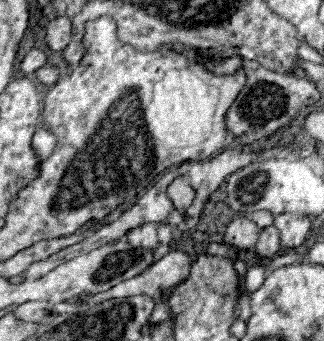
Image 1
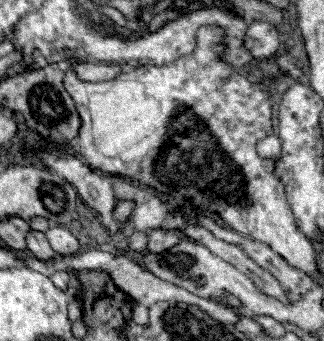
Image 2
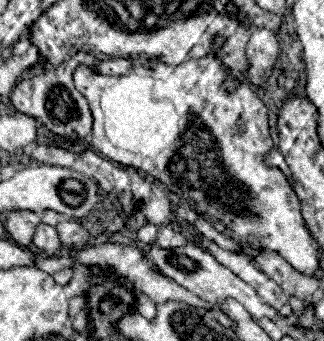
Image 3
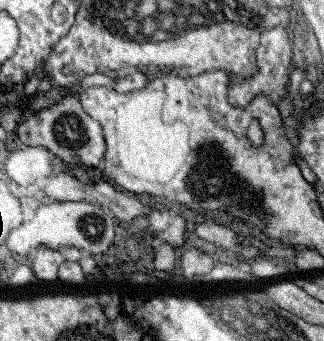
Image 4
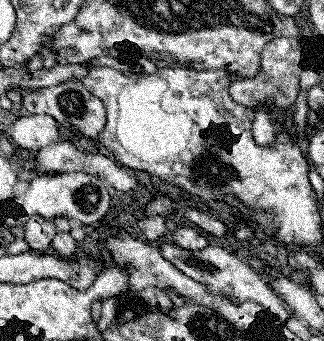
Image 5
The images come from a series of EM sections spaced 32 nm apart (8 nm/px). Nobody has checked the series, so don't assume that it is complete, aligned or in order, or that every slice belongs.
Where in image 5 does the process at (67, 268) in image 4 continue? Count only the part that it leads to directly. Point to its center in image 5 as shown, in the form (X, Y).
(65, 245)

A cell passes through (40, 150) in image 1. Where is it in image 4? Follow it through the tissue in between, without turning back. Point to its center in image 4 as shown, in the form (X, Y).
(307, 174)

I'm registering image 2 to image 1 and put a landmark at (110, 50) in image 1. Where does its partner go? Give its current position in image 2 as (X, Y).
(202, 58)

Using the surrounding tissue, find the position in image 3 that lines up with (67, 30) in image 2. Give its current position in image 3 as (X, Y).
(75, 29)

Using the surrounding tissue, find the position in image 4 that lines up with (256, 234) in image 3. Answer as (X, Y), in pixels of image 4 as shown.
(284, 233)

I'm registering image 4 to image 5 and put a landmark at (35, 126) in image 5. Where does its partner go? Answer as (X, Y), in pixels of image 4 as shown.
(31, 159)

